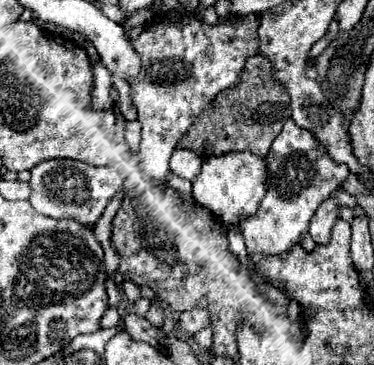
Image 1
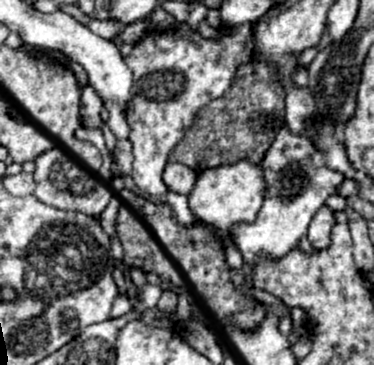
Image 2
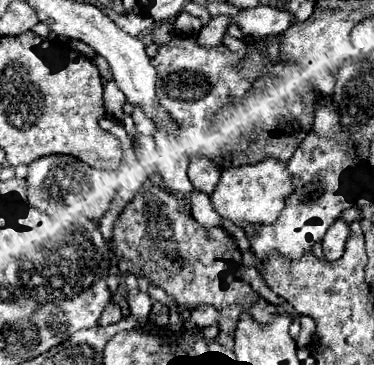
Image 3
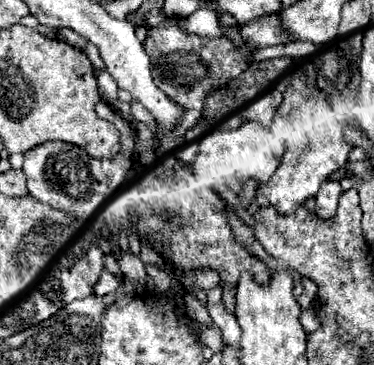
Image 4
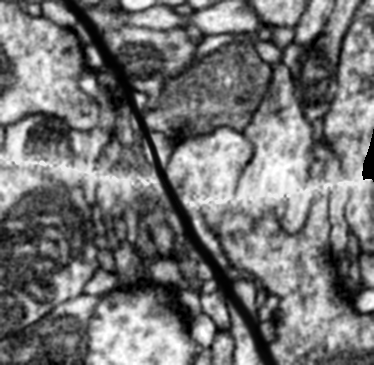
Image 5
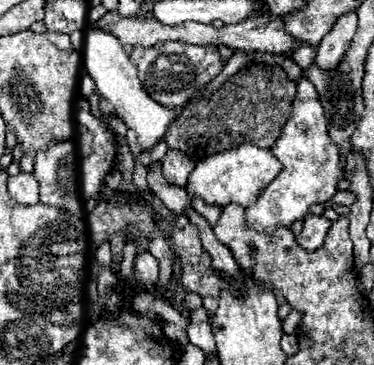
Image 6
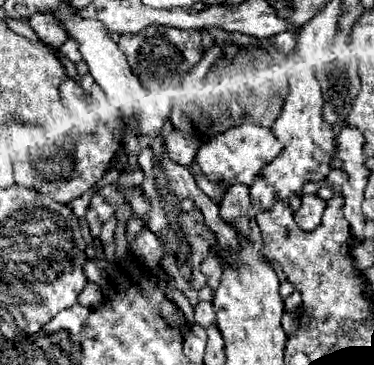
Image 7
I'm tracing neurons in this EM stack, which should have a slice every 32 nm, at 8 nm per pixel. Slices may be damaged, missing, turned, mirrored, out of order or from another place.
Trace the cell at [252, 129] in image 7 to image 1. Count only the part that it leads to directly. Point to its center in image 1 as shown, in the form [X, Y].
[232, 186]

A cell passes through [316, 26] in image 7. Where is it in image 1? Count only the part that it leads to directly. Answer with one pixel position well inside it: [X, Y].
[349, 13]

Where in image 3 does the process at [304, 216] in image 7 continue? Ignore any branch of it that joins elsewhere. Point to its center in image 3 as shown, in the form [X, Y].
[333, 244]

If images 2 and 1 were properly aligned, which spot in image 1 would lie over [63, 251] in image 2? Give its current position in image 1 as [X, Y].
[54, 259]

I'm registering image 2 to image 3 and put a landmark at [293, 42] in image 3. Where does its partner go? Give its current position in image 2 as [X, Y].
[271, 28]

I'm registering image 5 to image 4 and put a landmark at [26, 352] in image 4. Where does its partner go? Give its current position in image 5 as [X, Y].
[13, 357]

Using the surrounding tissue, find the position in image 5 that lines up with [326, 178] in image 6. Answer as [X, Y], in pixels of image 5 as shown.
[298, 160]

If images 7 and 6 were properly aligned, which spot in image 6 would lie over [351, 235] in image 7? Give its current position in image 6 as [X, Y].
[355, 256]

